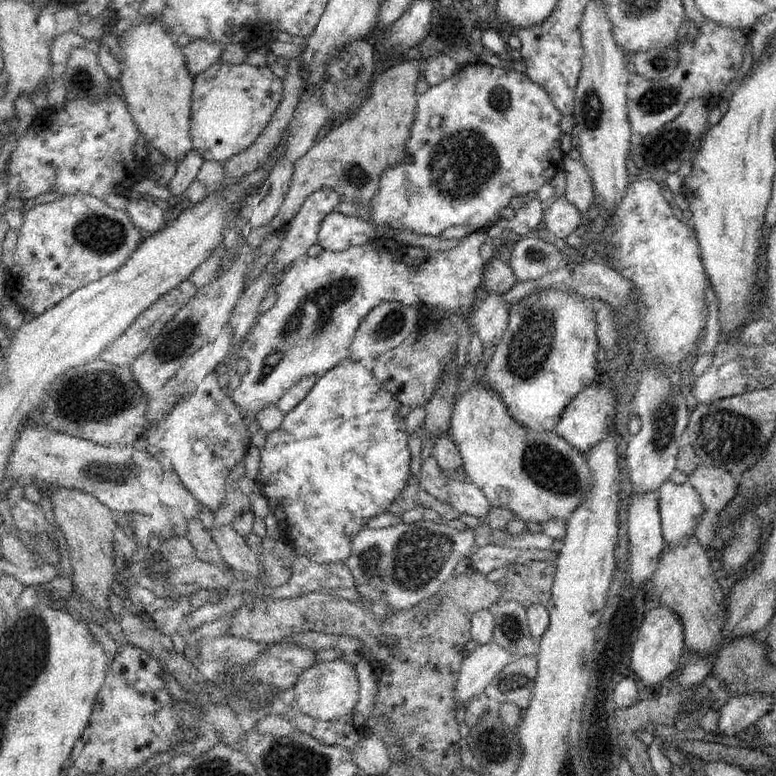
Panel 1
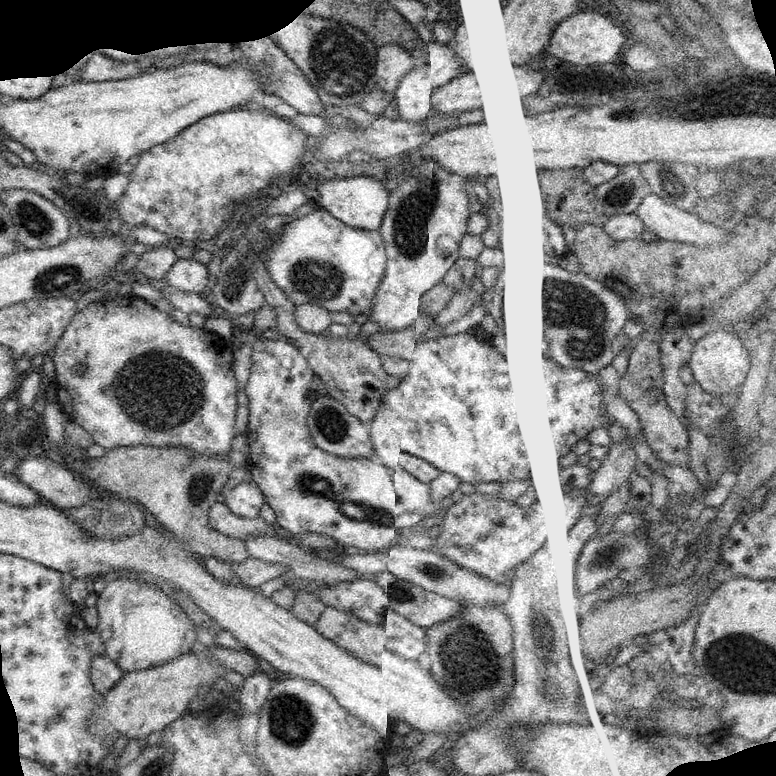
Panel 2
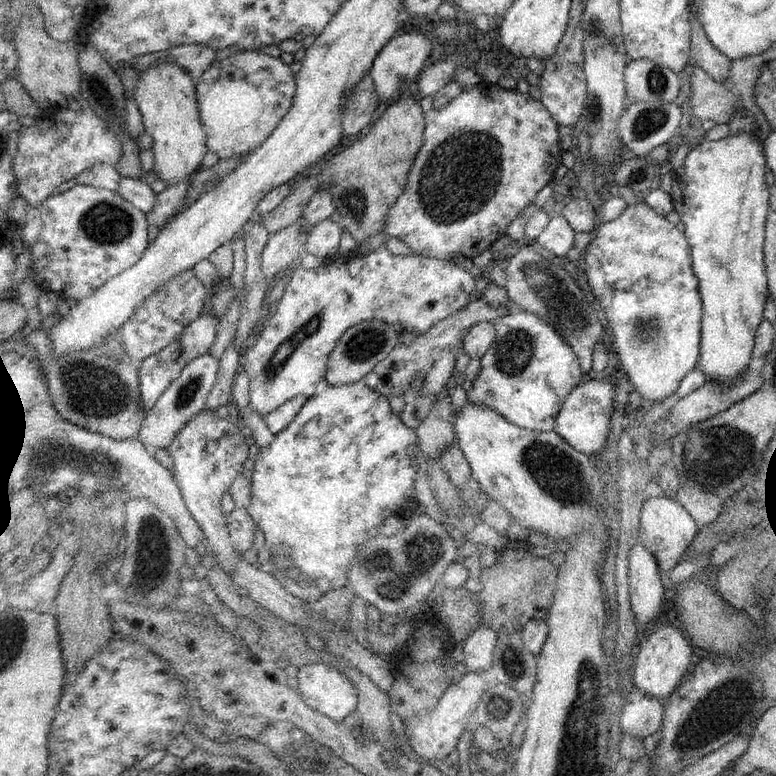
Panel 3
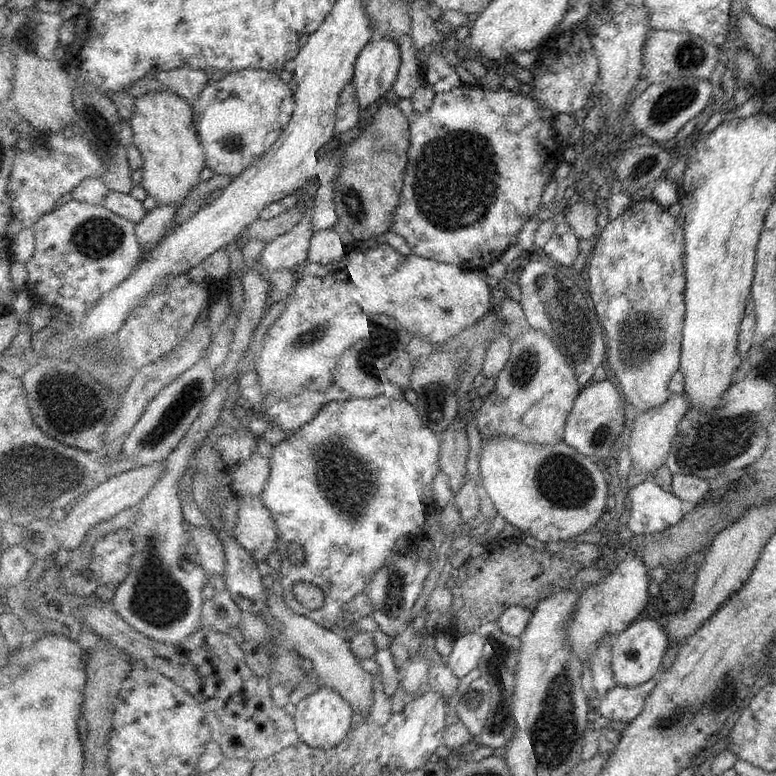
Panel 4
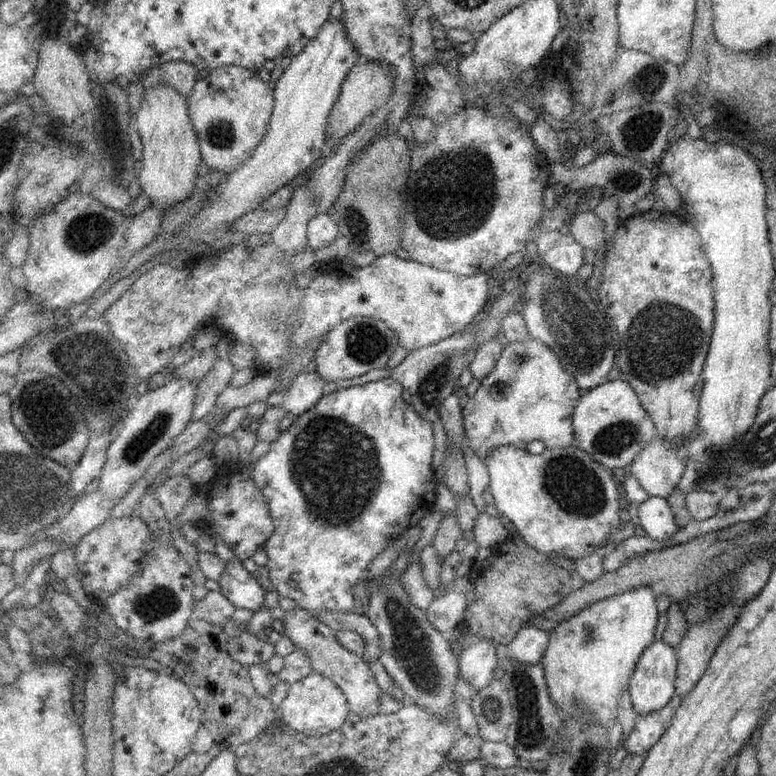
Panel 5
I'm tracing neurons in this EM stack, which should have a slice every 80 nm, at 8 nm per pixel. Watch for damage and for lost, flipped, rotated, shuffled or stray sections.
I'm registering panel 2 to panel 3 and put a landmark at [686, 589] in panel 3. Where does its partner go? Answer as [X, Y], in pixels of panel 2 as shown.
[517, 32]

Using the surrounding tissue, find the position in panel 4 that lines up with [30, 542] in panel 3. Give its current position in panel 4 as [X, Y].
[30, 560]

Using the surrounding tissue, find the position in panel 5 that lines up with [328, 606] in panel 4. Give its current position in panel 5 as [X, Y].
[317, 591]

